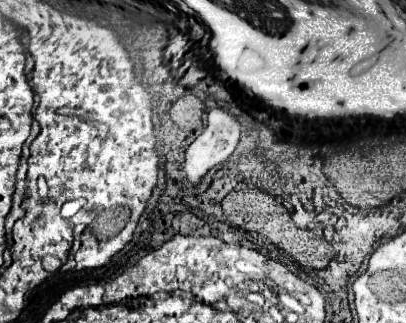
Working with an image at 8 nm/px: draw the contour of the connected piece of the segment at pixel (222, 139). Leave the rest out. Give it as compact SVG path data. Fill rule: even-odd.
M212 108L206 116L206 126L202 134L188 146L186 160L182 164L182 174L192 184L216 164L228 160L240 140L238 120L222 108Z

